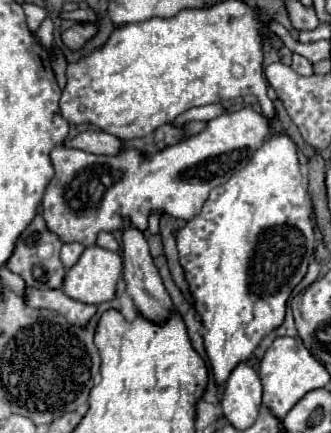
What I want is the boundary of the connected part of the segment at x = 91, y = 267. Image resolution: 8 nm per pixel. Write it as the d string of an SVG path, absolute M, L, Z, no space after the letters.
M98 245L86 247L76 265L66 271L62 291L68 297L88 305L112 301L120 271L122 259L118 253Z

